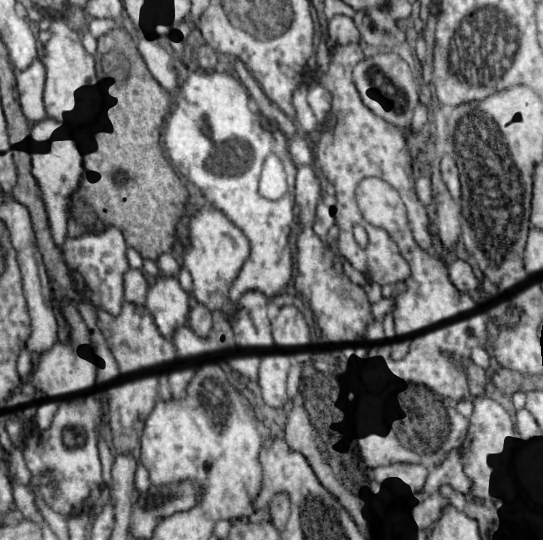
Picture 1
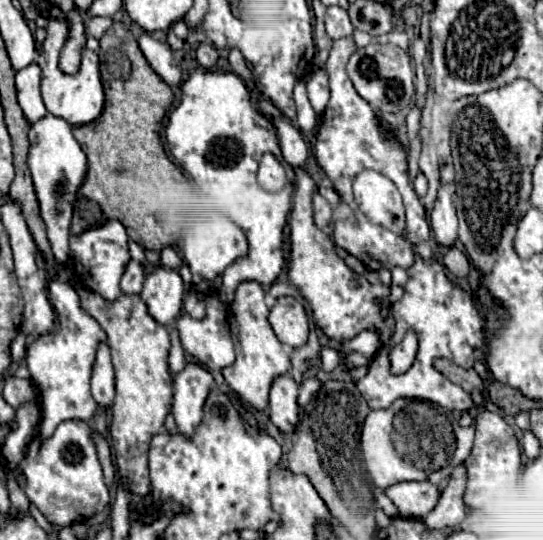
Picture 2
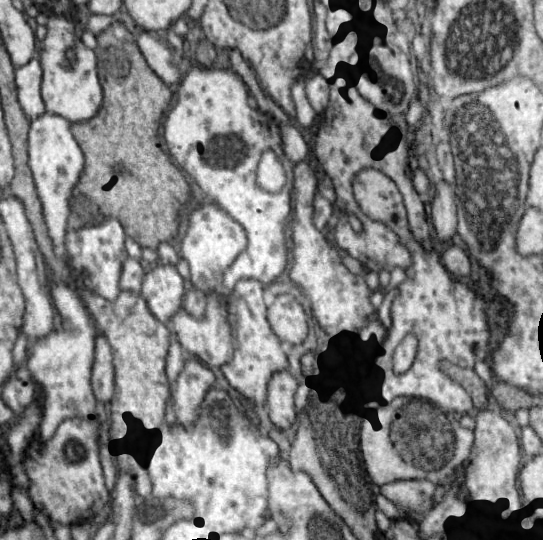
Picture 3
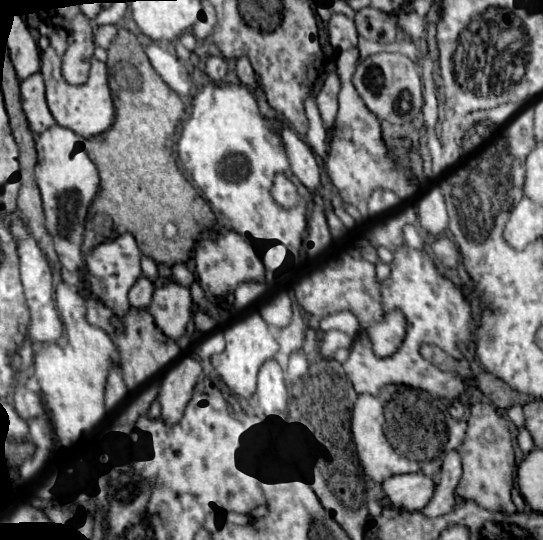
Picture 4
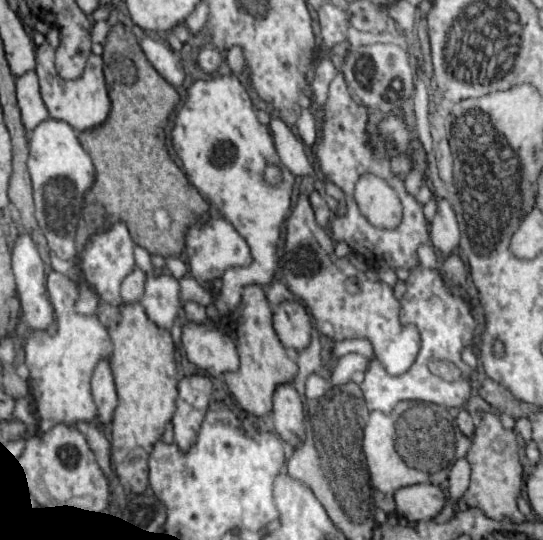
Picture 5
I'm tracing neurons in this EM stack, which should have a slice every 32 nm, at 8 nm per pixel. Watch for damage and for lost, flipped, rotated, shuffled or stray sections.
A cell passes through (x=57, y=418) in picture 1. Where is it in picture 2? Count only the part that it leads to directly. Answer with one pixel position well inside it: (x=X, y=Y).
(x=64, y=480)

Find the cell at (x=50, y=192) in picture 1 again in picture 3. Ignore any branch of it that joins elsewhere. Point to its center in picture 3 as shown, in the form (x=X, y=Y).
(x=55, y=157)

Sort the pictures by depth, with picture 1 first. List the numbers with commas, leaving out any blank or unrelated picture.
1, 3, 2, 4, 5

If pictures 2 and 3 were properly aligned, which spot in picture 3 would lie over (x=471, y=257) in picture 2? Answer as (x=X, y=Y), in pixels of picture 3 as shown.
(x=471, y=257)

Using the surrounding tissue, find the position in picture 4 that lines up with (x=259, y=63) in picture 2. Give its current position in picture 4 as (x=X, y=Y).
(x=267, y=74)

